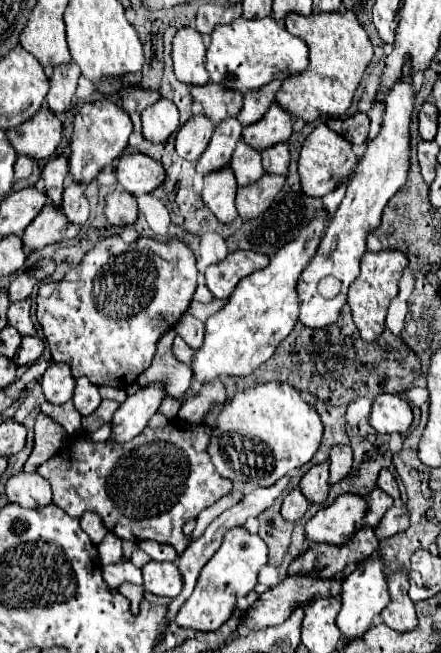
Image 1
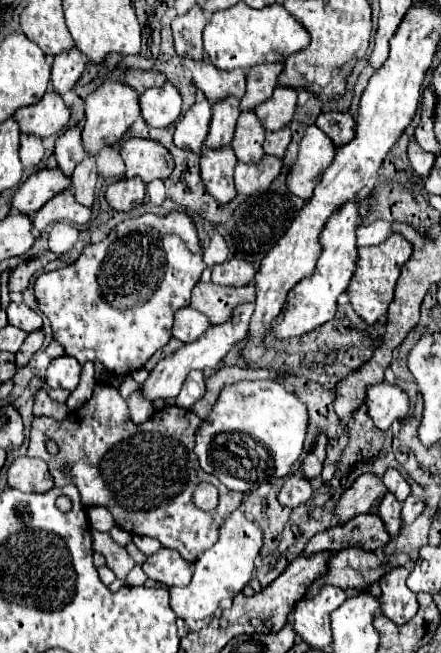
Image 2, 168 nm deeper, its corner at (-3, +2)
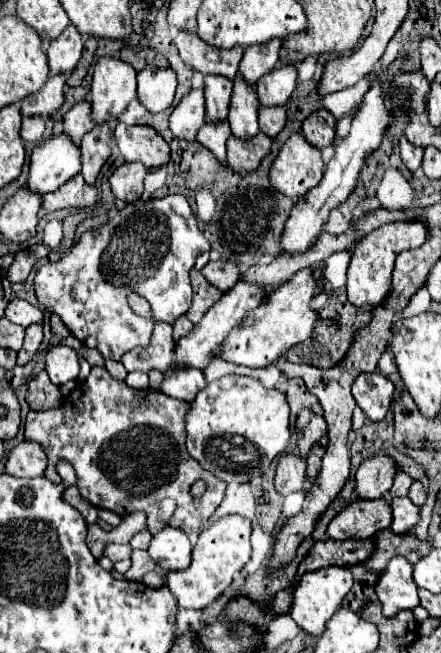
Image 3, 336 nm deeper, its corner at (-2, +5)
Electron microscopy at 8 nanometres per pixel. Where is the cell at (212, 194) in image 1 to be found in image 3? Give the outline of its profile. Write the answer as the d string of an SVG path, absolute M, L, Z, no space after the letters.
M221 122L221 126L203 126L203 130L199 130L197 134L197 142L201 142L201 146L205 146L207 150L213 152L213 156L223 164L227 166L227 160L225 160L225 144L231 136L231 130L229 130L229 122Z

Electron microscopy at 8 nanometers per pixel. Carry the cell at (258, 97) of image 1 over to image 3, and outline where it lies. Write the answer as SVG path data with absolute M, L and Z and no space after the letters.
M275 38L273 42L265 42L265 46L249 46L249 50L245 50L239 64L239 74L251 88L255 88L257 82L277 66L279 48L281 40Z

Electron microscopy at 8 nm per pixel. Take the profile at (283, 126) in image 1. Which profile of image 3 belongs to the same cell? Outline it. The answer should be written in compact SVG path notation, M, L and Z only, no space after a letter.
M277 66L271 74L261 78L261 82L257 82L257 98L261 106L267 108L283 106L295 90L295 80L297 80L295 66Z

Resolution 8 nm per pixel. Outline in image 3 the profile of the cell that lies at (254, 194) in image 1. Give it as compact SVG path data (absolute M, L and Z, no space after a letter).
M257 134L253 142L241 142L239 138L229 138L227 142L227 166L239 174L255 172L261 160L271 152L271 138Z

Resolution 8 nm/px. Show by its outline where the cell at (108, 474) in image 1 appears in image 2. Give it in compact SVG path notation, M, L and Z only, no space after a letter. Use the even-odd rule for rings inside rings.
M100 381L94 387L92 399L88 403L84 403L80 409L70 411L64 421L58 423L56 419L46 417L46 415L34 417L32 427L30 427L28 455L30 457L42 457L48 463L50 475L54 477L54 487L62 487L70 481L60 471L62 465L70 465L72 477L74 477L72 481L76 483L76 487L82 495L84 507L92 507L92 505L106 507L114 515L114 519L118 521L118 525L122 529L126 529L134 535L154 537L164 547L180 551L180 555L186 561L194 563L202 551L206 551L210 545L214 545L214 541L218 539L218 527L222 525L224 517L228 517L232 511L236 511L240 501L242 501L240 491L228 489L214 475L208 475L198 465L198 457L194 455L194 433L200 427L200 423L202 423L202 419L196 413L182 409L182 407L176 407L176 405L166 405L164 409L156 411L146 423L136 425L128 419L128 405L126 405L124 397L120 395L120 391L116 387L112 387L110 383ZM48 439L58 443L58 447L60 447L58 455L50 455L44 449L44 441L48 441ZM202 481L210 481L212 485L218 487L218 491L220 491L220 515L206 513L192 503L192 493L194 493L196 485Z

